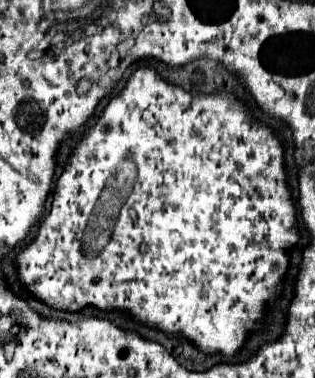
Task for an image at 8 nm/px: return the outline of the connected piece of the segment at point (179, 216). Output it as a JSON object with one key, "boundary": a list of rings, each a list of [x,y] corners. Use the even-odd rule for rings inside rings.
{"boundary":[[[143,67],[143,69],[137,69],[129,77],[125,89],[109,101],[109,105],[105,107],[99,121],[75,145],[73,155],[71,155],[63,175],[57,181],[51,209],[39,225],[39,235],[33,239],[33,243],[25,251],[21,251],[17,255],[17,269],[19,269],[19,279],[21,279],[23,287],[29,289],[35,297],[39,297],[41,301],[45,301],[49,305],[55,305],[55,307],[67,309],[67,311],[77,311],[85,305],[95,305],[105,311],[111,311],[111,309],[127,311],[137,321],[157,327],[159,331],[165,331],[171,335],[173,333],[185,335],[189,341],[199,345],[199,349],[203,349],[209,355],[223,353],[227,357],[233,357],[245,343],[247,333],[251,329],[255,329],[255,325],[263,319],[263,311],[265,311],[267,303],[271,303],[279,295],[279,285],[287,271],[287,253],[285,251],[289,247],[293,247],[297,241],[299,241],[299,233],[295,229],[295,207],[291,203],[287,175],[283,169],[281,139],[267,125],[255,121],[249,115],[247,107],[241,101],[237,101],[233,95],[229,95],[229,93],[191,95],[191,93],[183,91],[181,87],[175,87],[175,85],[169,85],[167,81],[163,81],[155,69]],[[101,231],[107,235],[107,239],[103,241],[103,247],[97,247],[97,235]]]}

